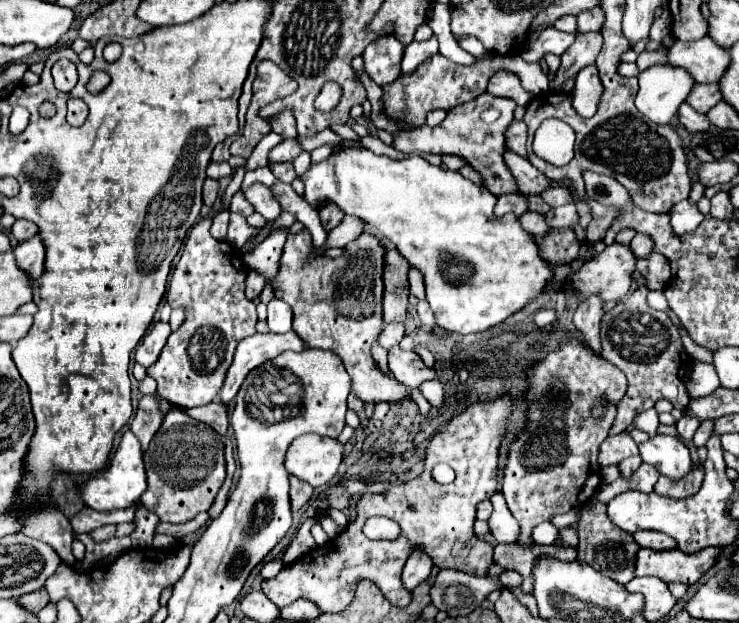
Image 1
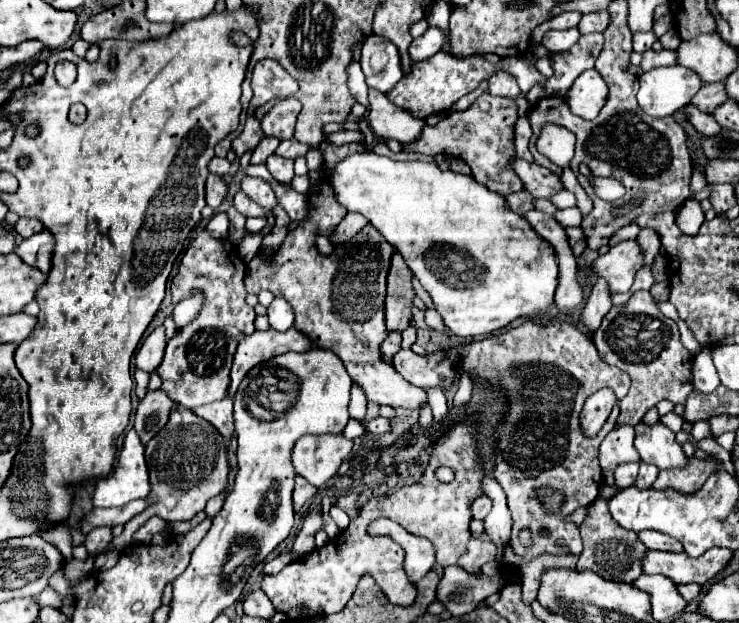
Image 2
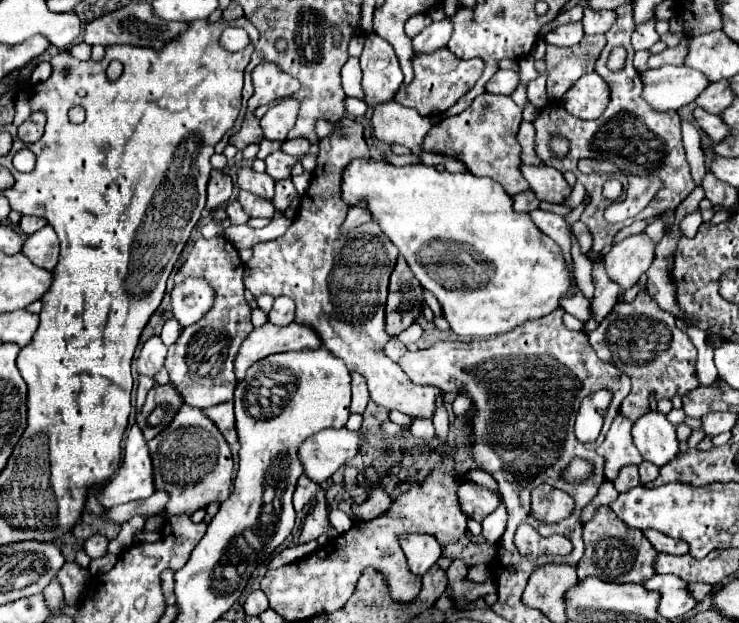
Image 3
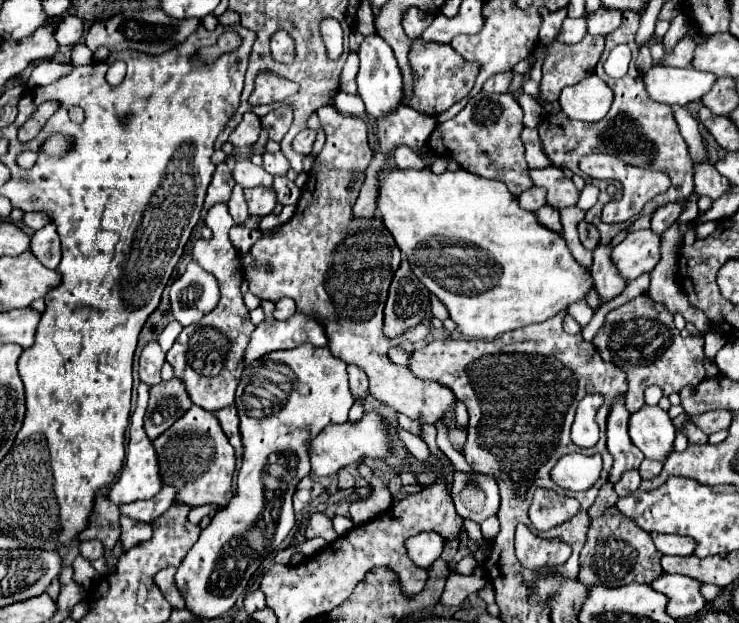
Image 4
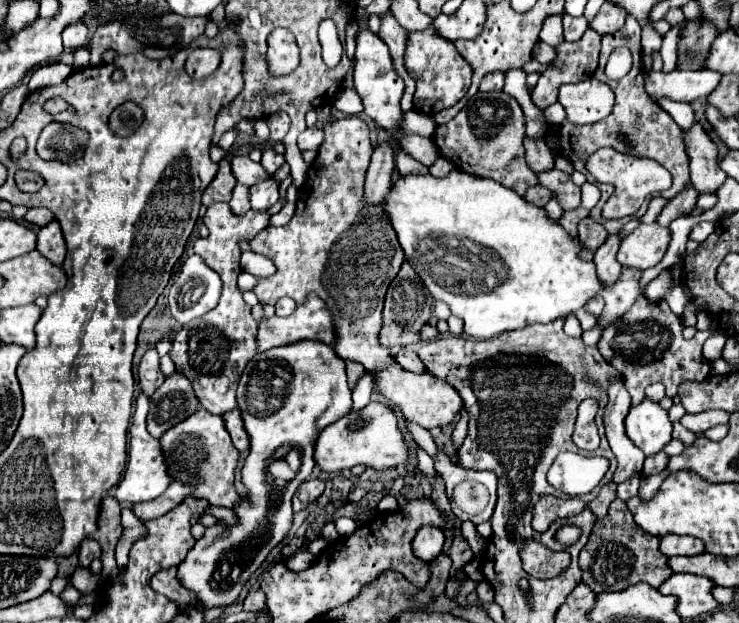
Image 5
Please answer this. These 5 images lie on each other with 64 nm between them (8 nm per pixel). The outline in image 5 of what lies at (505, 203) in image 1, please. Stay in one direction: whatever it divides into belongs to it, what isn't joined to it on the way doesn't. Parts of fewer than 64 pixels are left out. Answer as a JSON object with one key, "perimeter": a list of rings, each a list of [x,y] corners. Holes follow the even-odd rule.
{"perimeter":[[[532,186],[532,188],[528,188],[528,192],[526,192],[526,200],[528,202],[532,202],[532,204],[536,204],[536,206],[540,206],[540,208],[544,208],[546,204],[548,204],[548,200],[550,200],[550,196],[552,196],[552,192],[548,192],[548,188],[544,188],[544,186]]]}

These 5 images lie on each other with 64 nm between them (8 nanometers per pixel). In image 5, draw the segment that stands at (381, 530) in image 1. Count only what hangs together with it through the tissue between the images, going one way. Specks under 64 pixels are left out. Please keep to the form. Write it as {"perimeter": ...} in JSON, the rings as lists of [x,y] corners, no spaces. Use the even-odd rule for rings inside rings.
{"perimeter":[[[422,526],[412,542],[416,556],[420,556],[426,562],[434,560],[442,552],[442,546],[444,546],[444,532],[436,526]]]}

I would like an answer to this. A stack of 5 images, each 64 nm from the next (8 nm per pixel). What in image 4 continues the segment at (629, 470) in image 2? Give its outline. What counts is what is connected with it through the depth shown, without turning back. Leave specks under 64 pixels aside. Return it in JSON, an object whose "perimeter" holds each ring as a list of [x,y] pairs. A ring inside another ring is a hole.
{"perimeter":[[[632,470],[632,472],[626,472],[624,476],[622,476],[622,480],[620,482],[616,482],[614,484],[614,490],[616,490],[616,494],[622,498],[622,496],[630,496],[632,492],[636,492],[638,490],[638,486],[640,486],[640,474],[638,474],[638,470]]]}

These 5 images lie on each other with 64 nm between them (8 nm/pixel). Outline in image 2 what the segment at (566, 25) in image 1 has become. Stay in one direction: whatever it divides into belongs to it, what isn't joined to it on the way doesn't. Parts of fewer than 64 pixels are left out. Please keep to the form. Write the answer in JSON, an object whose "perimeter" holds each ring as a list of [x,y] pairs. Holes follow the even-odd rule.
{"perimeter":[[[562,12],[562,14],[551,18],[548,22],[540,24],[540,26],[536,28],[536,32],[532,34],[532,40],[534,40],[534,42],[540,42],[542,36],[544,36],[544,32],[548,32],[548,30],[566,30],[568,28],[577,27],[580,18],[582,18],[580,12]]]}

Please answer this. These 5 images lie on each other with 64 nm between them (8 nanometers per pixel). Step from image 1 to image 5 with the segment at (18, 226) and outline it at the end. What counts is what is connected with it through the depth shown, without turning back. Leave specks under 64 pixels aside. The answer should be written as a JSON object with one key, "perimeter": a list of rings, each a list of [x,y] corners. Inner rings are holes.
{"perimeter":[[[30,208],[26,214],[26,220],[36,226],[46,226],[54,220],[54,214],[48,212],[48,208]]]}

